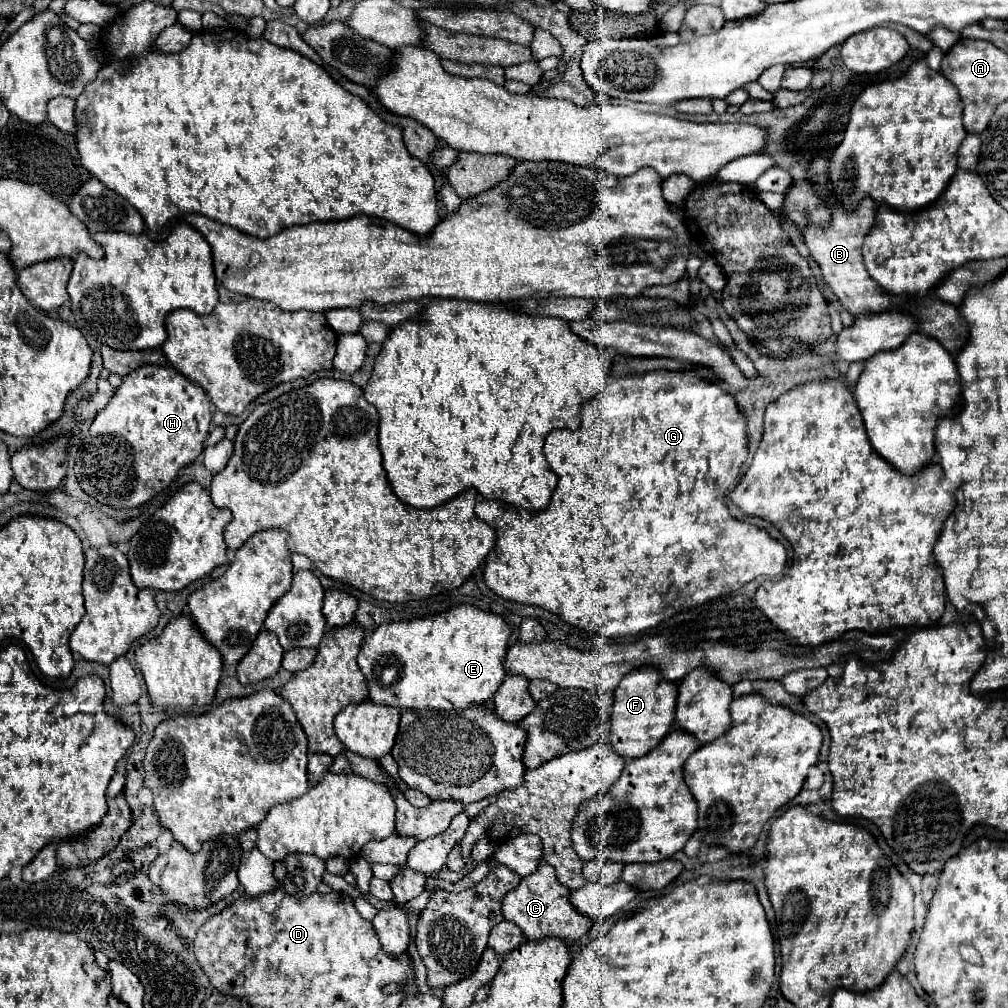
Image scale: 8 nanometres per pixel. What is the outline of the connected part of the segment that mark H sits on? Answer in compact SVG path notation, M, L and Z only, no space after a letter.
M141 366L127 374L121 386L115 390L109 404L93 418L85 428L87 434L81 440L81 446L75 456L75 474L85 494L95 498L101 504L107 504L115 510L139 508L161 490L165 490L179 474L183 466L195 462L203 452L203 442L209 434L211 424L211 400L205 390L179 374L175 368L163 366Z

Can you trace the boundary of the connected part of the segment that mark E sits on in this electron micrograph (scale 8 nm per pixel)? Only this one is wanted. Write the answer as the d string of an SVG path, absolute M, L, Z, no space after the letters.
M461 604L435 616L381 624L365 636L357 664L365 676L369 700L375 704L399 710L463 710L473 704L485 704L501 686L505 678L503 656L509 636L511 626L503 616Z

